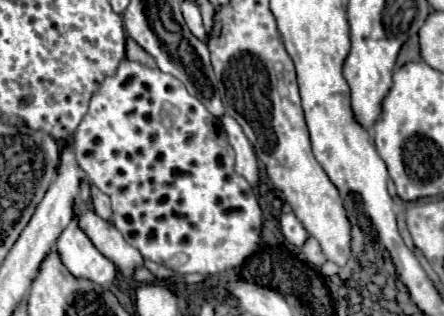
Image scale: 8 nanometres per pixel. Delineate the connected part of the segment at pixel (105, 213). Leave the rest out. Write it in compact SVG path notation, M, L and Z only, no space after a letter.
M92 185L92 205L94 205L94 211L96 211L100 217L110 219L110 215L112 215L110 199L108 199L108 195L100 193L100 191L98 191L94 185Z

